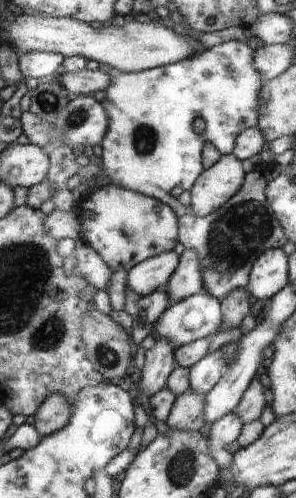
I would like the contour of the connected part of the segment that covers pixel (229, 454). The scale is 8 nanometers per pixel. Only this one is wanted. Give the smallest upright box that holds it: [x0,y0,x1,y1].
[209,413,243,469]

